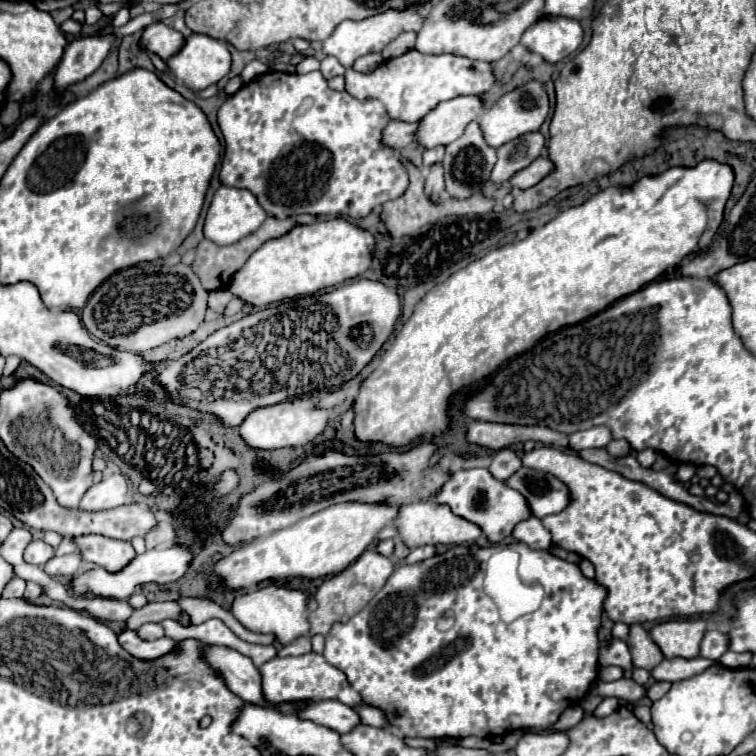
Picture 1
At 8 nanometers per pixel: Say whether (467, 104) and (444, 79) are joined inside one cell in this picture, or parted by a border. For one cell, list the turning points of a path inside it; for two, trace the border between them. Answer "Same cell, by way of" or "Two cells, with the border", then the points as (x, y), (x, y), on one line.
Two cells, with the border (420, 122), (432, 109), (435, 109), (440, 103), (448, 99), (462, 95), (483, 96)

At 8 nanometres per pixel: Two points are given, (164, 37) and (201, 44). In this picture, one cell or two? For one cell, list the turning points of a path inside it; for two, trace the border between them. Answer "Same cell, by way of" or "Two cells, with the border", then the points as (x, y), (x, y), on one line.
Two cells, with the border (166, 62), (168, 61), (168, 59), (170, 59), (170, 57), (172, 57), (172, 55), (175, 55), (182, 48), (182, 45), (184, 45), (185, 37)

